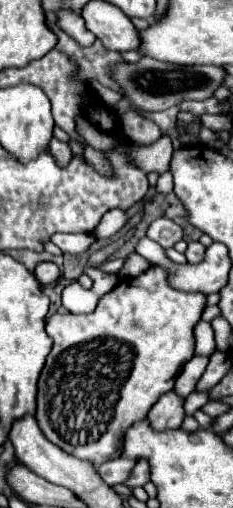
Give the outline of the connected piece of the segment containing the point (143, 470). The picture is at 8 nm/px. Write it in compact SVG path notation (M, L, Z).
M140 460L130 476L130 480L126 482L126 486L130 488L136 488L136 486L144 486L146 482L150 482L150 464L148 460Z

